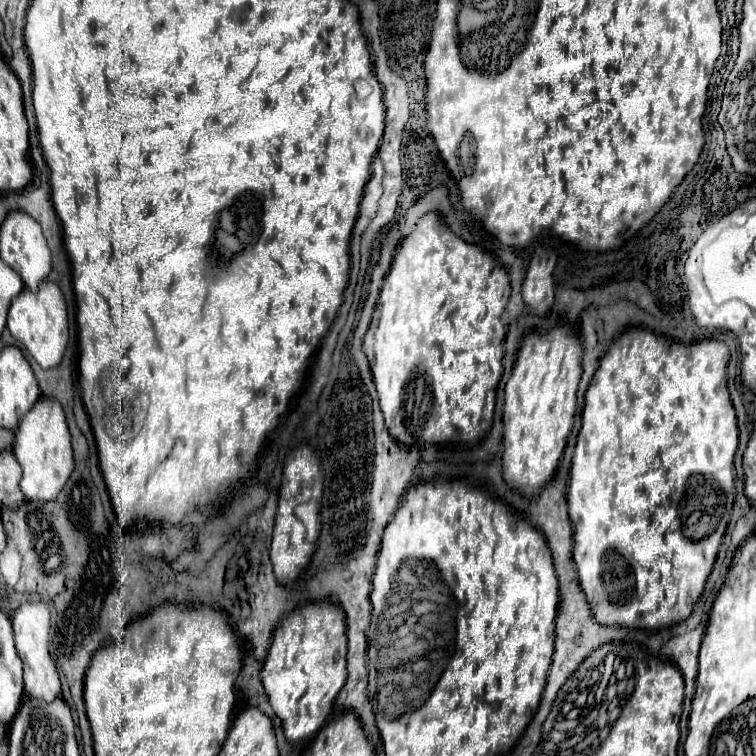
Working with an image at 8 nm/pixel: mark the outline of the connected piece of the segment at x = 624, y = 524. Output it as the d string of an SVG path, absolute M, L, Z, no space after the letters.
M627 329L619 335L609 349L603 353L597 375L593 375L591 385L585 393L583 423L577 435L577 445L569 471L567 487L567 509L569 521L573 527L573 561L579 575L579 585L587 597L587 603L601 625L619 625L635 629L663 629L685 621L697 603L705 581L711 573L713 561L717 557L731 505L735 499L735 469L733 457L739 443L735 409L727 389L727 365L729 365L729 347L717 339L703 339L701 343L667 343L663 337L653 337L641 329Z

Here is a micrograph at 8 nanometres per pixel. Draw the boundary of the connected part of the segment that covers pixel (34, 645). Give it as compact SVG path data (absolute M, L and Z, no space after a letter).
M27 601L13 613L13 631L15 631L15 647L23 661L25 669L25 693L31 697L41 697L51 701L61 693L61 681L57 665L49 651L51 639L51 603L47 601Z

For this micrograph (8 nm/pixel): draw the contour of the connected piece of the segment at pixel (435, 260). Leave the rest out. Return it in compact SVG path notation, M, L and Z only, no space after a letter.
M425 213L413 231L405 237L399 239L389 275L385 275L385 283L381 285L381 295L375 305L373 319L369 323L365 341L363 341L363 351L369 359L373 379L377 385L379 393L379 403L381 403L381 413L385 417L385 427L387 431L405 445L425 445L425 443L445 443L445 441L465 441L473 443L481 439L493 423L493 407L495 407L495 389L501 379L503 371L503 339L505 339L505 323L503 323L503 313L509 301L509 271L505 265L501 265L491 253L485 253L481 247L471 245L463 239L459 239L451 229L445 225L443 217L439 213Z

